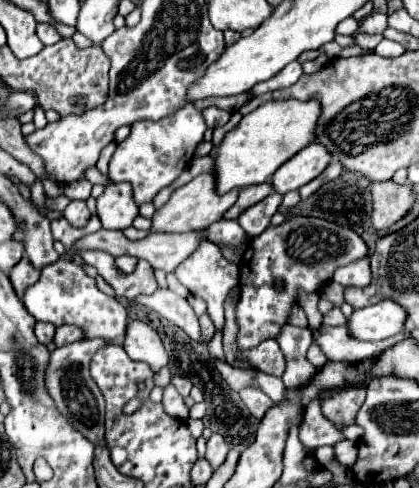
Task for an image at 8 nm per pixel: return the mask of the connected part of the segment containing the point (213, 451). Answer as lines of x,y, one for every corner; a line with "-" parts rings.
213,434
209,440
207,440
207,452
205,452
205,458
209,460
211,468
217,470
219,466
223,466
225,458
227,458
227,444
225,444
225,438
221,434

